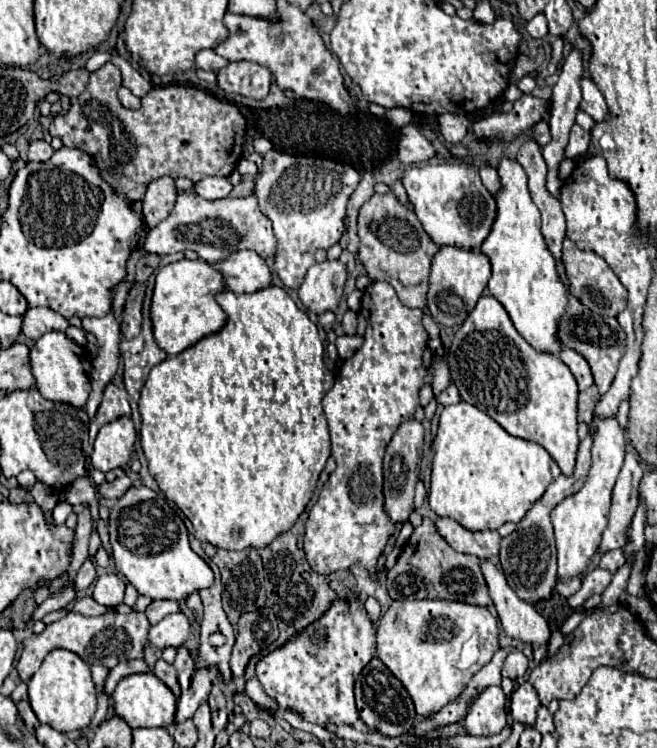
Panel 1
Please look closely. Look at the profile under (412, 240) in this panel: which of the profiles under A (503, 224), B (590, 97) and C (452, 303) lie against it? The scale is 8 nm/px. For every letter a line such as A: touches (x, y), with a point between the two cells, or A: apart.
A: apart
B: apart
C: touches (428, 278)

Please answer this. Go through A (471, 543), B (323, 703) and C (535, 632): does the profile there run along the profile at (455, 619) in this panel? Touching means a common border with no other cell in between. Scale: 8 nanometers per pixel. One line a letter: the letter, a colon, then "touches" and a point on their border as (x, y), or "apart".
A: apart
B: touches (376, 640)
C: touches (498, 624)

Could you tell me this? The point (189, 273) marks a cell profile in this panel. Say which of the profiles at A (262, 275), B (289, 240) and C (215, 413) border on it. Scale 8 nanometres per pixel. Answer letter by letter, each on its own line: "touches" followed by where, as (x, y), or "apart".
A: touches (219, 273)
B: apart
C: touches (208, 333)

